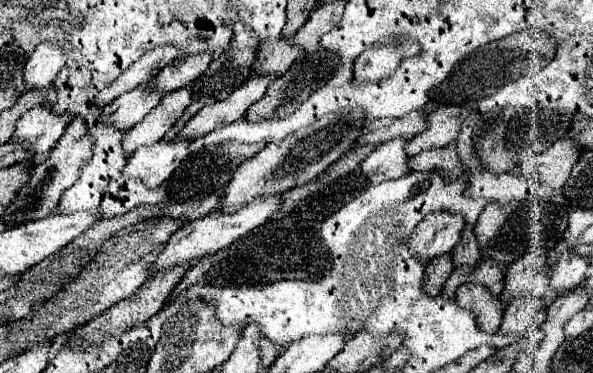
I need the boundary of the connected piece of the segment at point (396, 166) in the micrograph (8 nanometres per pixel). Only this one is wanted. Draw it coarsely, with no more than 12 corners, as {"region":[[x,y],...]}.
{"region":[[398,138],[378,146],[360,164],[370,184],[404,176],[410,158]]}

